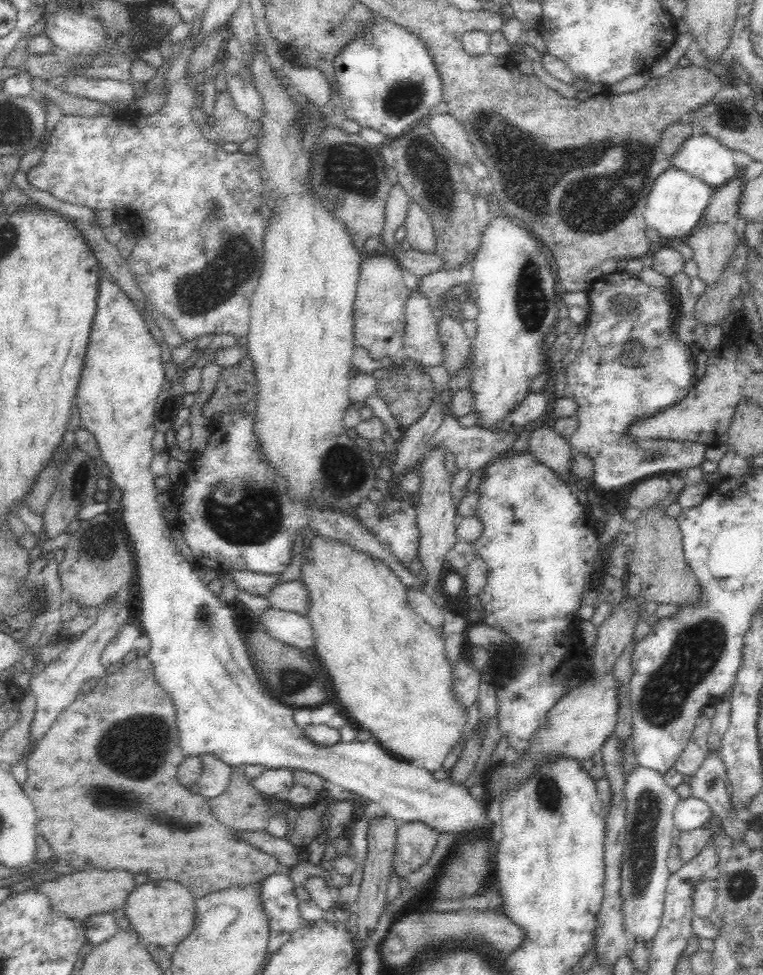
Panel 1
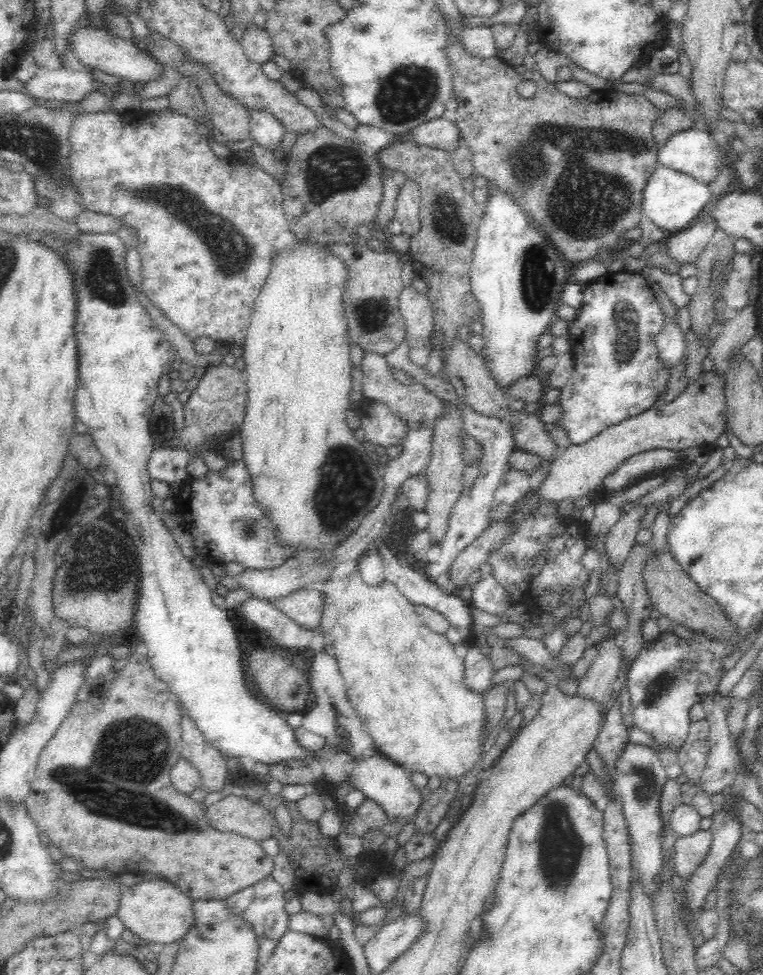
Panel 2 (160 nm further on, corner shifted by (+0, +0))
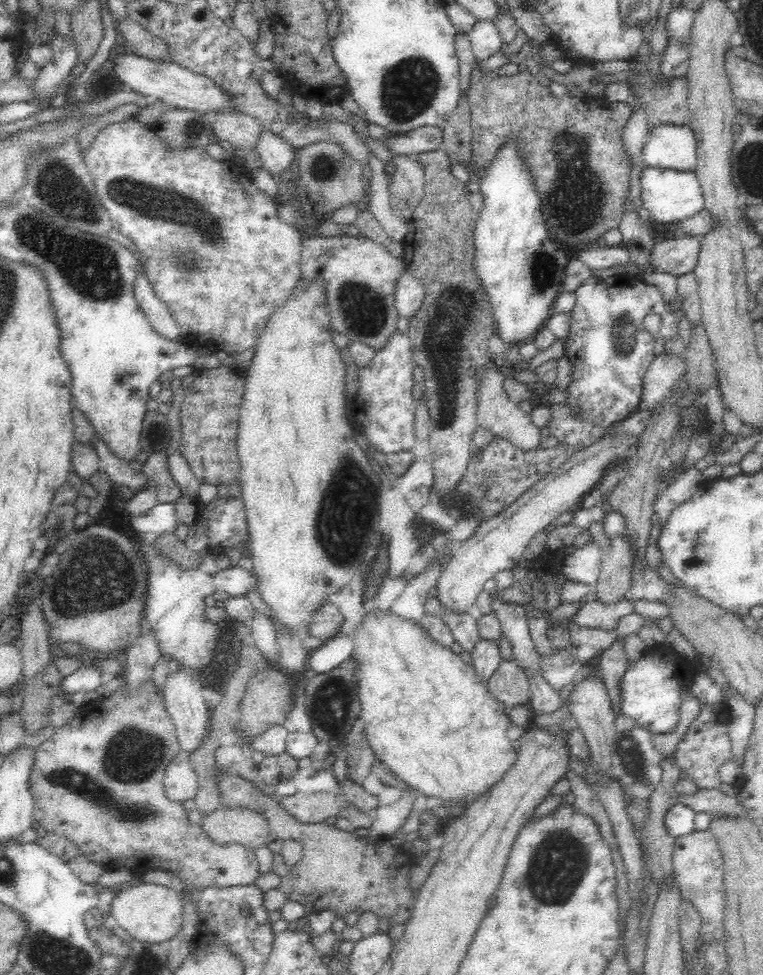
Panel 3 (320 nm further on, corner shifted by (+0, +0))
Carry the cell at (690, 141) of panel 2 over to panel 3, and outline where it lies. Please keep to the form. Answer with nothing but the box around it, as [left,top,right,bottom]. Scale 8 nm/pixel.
[642,123,697,171]

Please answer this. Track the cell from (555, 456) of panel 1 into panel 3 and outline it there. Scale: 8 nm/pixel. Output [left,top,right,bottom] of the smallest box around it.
[477,367,540,450]

